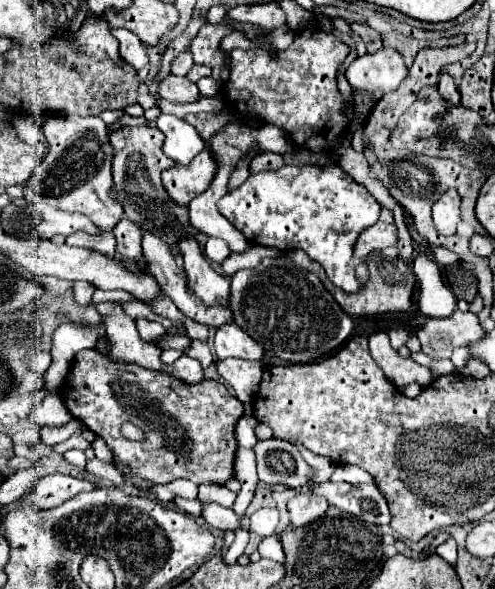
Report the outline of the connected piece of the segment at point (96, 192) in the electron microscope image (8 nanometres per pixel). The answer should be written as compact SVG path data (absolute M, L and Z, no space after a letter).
M50 117L42 123L46 139L48 139L48 153L36 167L34 175L28 179L28 195L24 199L28 203L46 203L54 209L62 209L68 213L82 213L102 231L112 231L114 225L122 219L124 209L118 201L110 197L112 187L112 145L106 133L106 123L100 117Z

